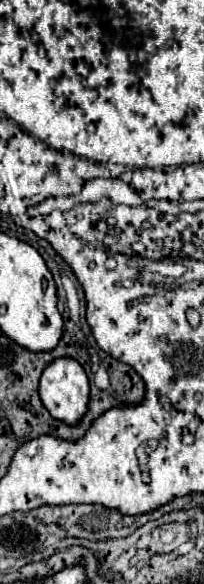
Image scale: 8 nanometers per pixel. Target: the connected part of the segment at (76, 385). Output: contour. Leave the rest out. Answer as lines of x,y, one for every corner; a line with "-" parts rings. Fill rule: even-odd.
72,357
54,359
40,377
40,399
52,417
74,425
88,409
90,381

